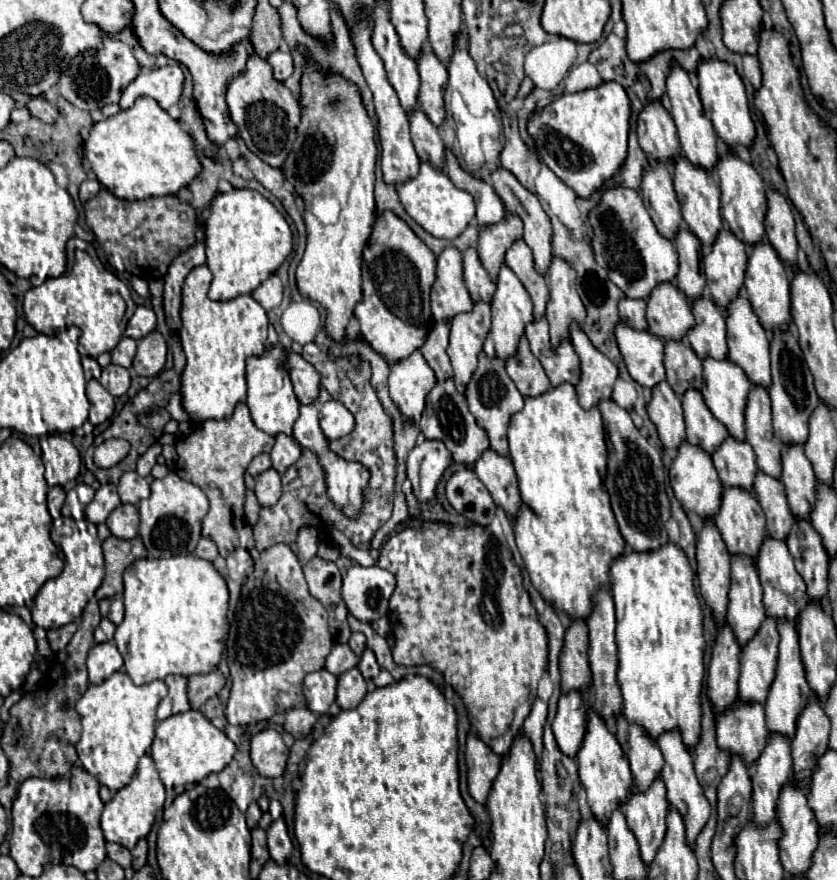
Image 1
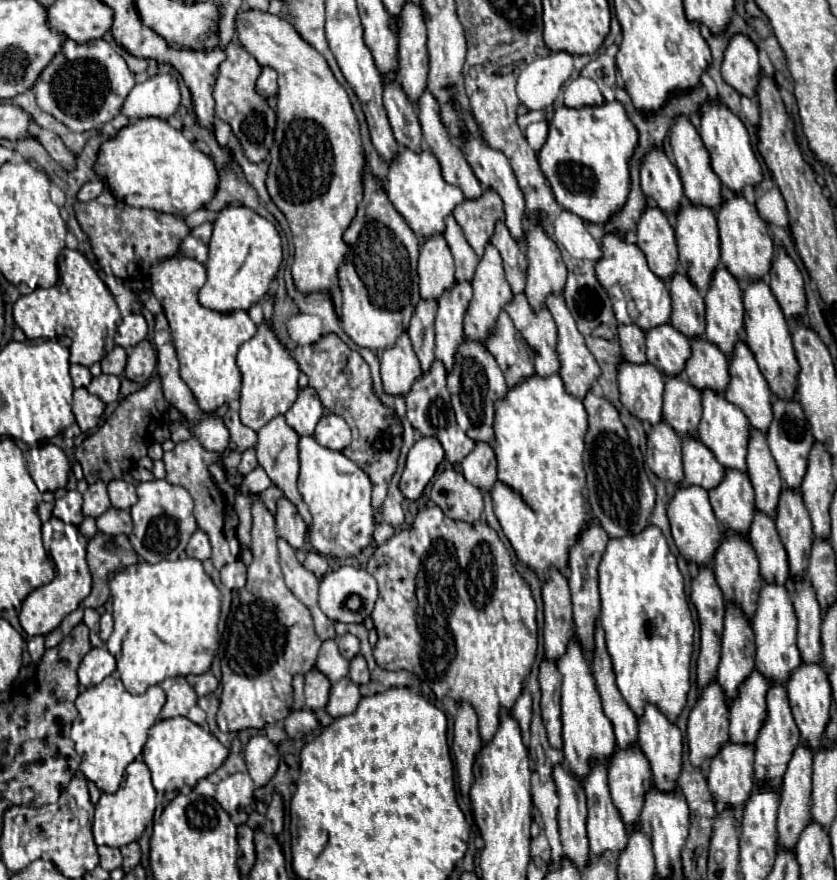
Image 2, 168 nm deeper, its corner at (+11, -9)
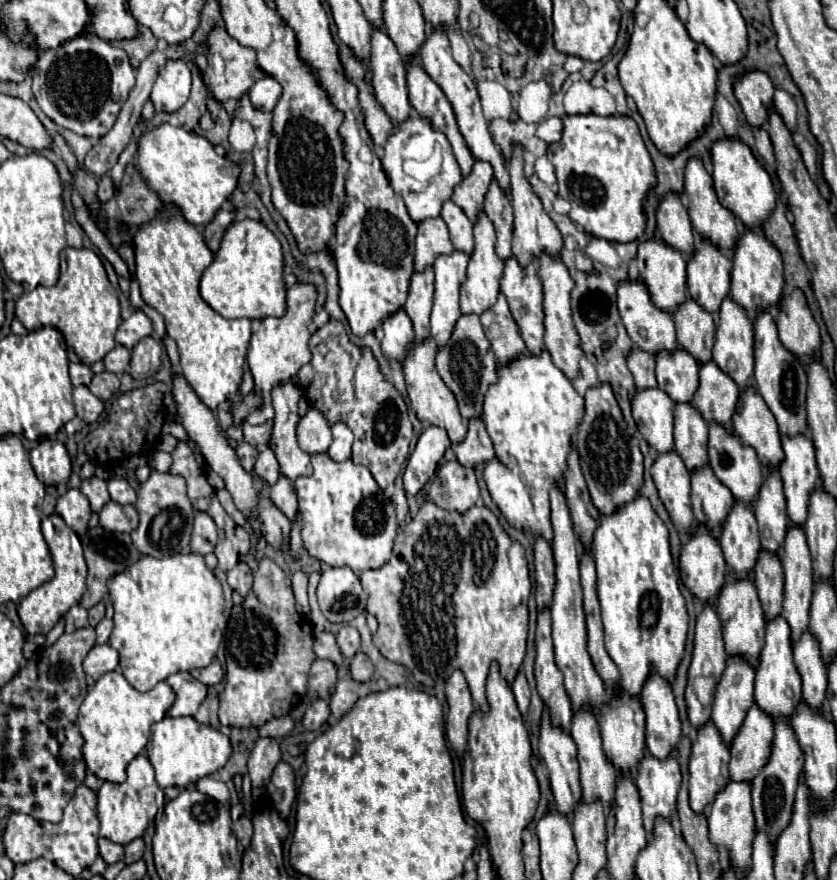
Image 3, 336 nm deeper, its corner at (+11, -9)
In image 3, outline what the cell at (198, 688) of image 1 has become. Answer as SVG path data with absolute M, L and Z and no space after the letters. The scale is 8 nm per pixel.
M214 660L210 666L206 666L206 668L202 668L200 672L198 672L198 680L202 682L202 684L206 684L206 686L212 686L212 684L218 684L220 680L222 680L222 676L224 676L224 672L222 672L222 668L220 668L220 664Z

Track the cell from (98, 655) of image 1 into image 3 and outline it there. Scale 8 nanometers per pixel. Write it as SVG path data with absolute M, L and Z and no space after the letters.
M96 644L84 658L84 672L88 678L88 686L92 686L106 672L116 670L116 666L118 666L118 652L108 644L104 646Z

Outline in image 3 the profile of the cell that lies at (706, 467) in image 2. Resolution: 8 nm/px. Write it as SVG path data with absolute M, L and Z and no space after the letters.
M710 466L694 468L692 470L692 508L696 522L708 524L712 528L714 536L720 536L720 524L726 518L734 496L718 478L714 478L714 472Z

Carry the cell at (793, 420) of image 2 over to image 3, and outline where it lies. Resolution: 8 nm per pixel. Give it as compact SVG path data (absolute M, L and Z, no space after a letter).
M782 434L782 450L784 460L780 462L780 474L788 502L788 516L792 524L802 526L808 512L808 496L820 480L814 458L814 444L806 434Z

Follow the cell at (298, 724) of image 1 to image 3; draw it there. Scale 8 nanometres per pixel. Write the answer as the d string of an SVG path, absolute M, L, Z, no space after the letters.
M314 700L308 706L308 710L306 710L304 718L302 718L302 724L304 724L306 730L318 730L326 722L328 716L330 716L328 702L326 700Z

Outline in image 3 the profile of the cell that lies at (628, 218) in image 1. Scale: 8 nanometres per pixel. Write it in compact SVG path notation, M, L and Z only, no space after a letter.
M628 278L628 280L618 282L616 296L618 296L620 318L622 318L622 322L626 326L626 332L632 338L636 348L646 350L650 354L656 354L660 350L674 350L678 346L672 314L668 310L660 310L660 308L654 306L654 302L650 298L650 292L648 292L648 286L642 280L630 280Z

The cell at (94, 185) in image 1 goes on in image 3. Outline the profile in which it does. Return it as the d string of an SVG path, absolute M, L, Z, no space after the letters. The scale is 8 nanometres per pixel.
M102 178L102 182L98 182L98 200L106 202L110 200L114 194L114 184L110 178Z

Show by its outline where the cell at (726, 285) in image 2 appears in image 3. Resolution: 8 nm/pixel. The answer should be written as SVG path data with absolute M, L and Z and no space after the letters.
M730 296L722 300L722 306L718 310L718 324L716 324L716 338L714 338L714 350L712 350L712 360L732 376L732 380L740 386L746 388L750 386L750 378L754 372L754 332L752 332L752 322L746 310L738 306Z

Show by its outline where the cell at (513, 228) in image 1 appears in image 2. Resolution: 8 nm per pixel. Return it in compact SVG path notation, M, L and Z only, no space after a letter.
M482 188L482 194L474 200L464 200L454 208L454 218L464 230L466 240L474 248L478 256L482 256L482 250L490 236L494 234L494 226L498 220L504 220L502 200L492 188Z

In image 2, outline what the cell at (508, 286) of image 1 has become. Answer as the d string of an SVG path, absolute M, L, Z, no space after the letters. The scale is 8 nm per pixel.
M492 242L486 244L486 250L484 250L484 256L480 258L480 264L476 268L476 274L472 278L472 288L474 288L474 296L468 304L468 310L466 310L466 316L464 316L464 334L468 338L474 338L474 340L480 340L484 342L486 340L486 334L490 330L490 326L494 326L500 310L506 306L506 302L510 302L512 298L512 292L510 292L510 286L504 278L504 266L502 266L502 258L498 254L498 250L494 248Z

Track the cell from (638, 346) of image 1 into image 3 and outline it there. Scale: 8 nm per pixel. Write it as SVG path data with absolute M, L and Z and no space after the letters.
M660 388L636 390L632 398L632 418L640 434L656 452L668 452L674 446L672 406L674 402Z

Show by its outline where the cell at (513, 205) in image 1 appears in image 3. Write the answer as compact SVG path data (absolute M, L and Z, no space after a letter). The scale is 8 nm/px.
M434 30L428 40L424 42L424 46L420 48L420 58L422 58L422 66L426 66L426 72L430 74L430 78L434 78L434 82L438 82L438 86L442 86L442 92L446 94L448 102L454 108L454 116L460 128L460 134L464 136L464 142L468 146L468 150L472 152L474 160L482 160L482 162L490 162L494 168L494 176L498 178L498 186L502 186L504 194L510 194L510 174L506 168L506 162L498 150L498 146L494 144L490 130L488 130L488 120L482 114L482 104L478 98L478 90L476 90L476 82L470 78L470 74L466 74L452 58L450 52L450 42L448 36L442 30Z

